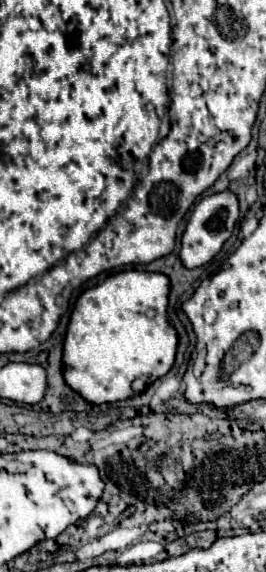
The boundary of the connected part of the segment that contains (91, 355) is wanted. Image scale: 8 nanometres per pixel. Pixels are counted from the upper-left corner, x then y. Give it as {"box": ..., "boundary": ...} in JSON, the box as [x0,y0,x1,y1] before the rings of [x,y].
{"box":[64,271,178,403],"boundary":[[[122,271],[110,275],[104,283],[86,289],[74,303],[70,323],[64,337],[64,381],[70,389],[82,395],[88,403],[114,403],[122,399],[130,399],[134,393],[130,383],[136,377],[146,375],[148,383],[160,379],[170,371],[176,357],[178,335],[168,325],[166,307],[168,307],[168,291],[170,281],[162,273],[148,271]]]}

